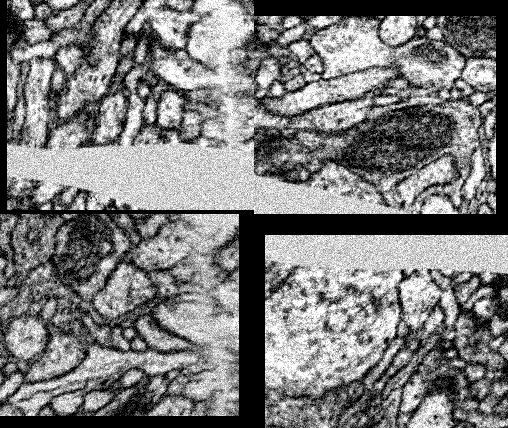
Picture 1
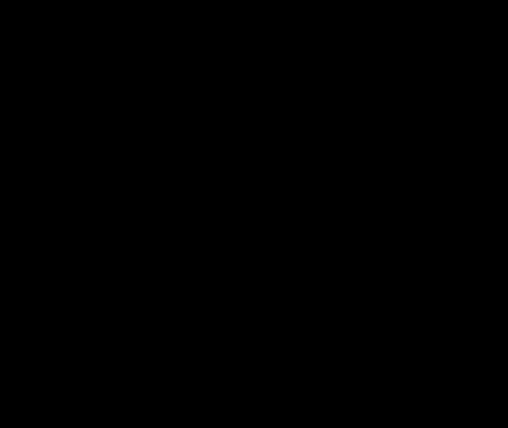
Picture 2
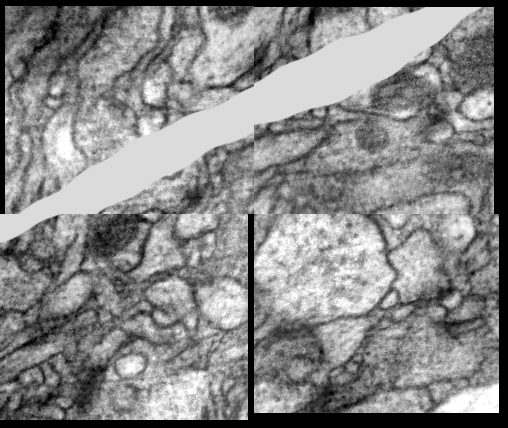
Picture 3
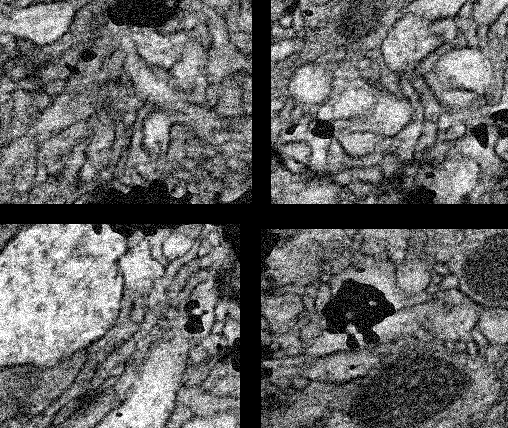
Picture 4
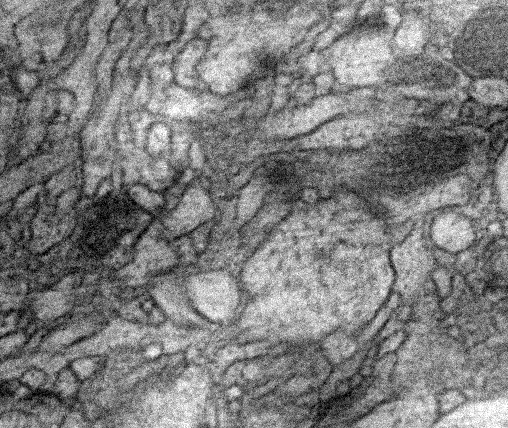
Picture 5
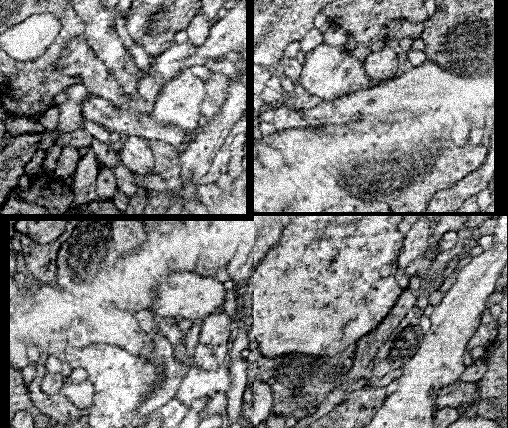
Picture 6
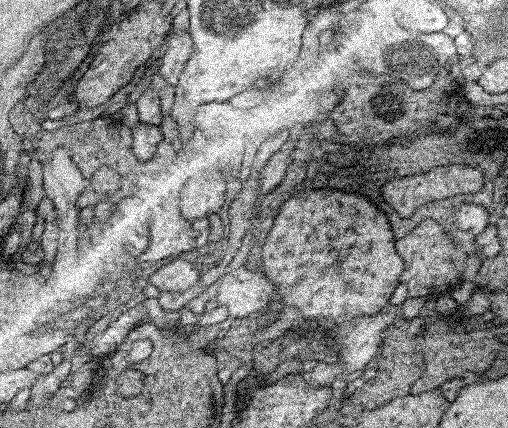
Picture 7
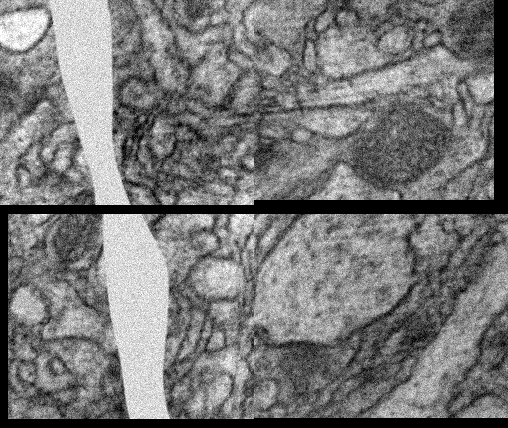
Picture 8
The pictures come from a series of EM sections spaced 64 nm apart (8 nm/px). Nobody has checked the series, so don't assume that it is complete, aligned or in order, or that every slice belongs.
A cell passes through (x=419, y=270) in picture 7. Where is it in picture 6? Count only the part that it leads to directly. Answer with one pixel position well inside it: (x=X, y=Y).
(x=416, y=242)

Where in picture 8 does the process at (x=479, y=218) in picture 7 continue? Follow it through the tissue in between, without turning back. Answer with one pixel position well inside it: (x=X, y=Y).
(x=465, y=224)

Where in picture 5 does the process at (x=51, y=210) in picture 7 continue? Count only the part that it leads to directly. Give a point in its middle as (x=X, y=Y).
(x=59, y=183)

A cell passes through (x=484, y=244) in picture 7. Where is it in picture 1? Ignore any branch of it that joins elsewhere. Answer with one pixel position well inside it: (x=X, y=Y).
(x=469, y=288)

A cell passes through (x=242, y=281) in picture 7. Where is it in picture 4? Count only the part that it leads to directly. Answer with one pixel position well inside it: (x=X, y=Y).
(x=468, y=69)

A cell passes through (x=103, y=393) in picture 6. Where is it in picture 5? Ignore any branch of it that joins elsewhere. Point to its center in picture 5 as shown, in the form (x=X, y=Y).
(x=83, y=365)

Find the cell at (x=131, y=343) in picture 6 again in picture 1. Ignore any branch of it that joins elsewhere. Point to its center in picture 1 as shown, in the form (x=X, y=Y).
(x=64, y=353)

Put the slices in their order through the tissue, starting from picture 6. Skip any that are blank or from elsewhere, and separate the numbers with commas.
6, 8, 4, 1, 5, 3, 7

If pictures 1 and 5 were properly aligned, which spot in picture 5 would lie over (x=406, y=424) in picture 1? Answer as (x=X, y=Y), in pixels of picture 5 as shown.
(x=398, y=388)

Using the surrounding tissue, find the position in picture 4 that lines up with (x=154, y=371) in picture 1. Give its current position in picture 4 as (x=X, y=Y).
(x=442, y=124)

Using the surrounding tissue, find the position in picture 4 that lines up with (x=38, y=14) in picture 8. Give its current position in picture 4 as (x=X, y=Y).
(x=62, y=8)

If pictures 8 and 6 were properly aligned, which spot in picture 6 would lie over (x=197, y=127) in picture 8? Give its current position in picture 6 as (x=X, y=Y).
(x=176, y=141)

